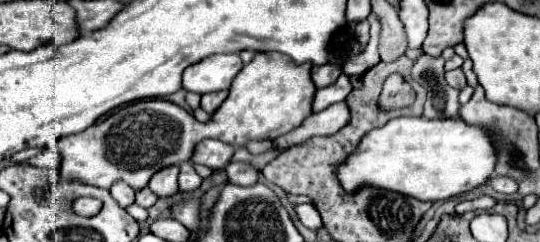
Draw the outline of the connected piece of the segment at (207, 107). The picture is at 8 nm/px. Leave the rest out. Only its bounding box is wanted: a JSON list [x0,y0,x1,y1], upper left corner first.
[201,92,227,114]

